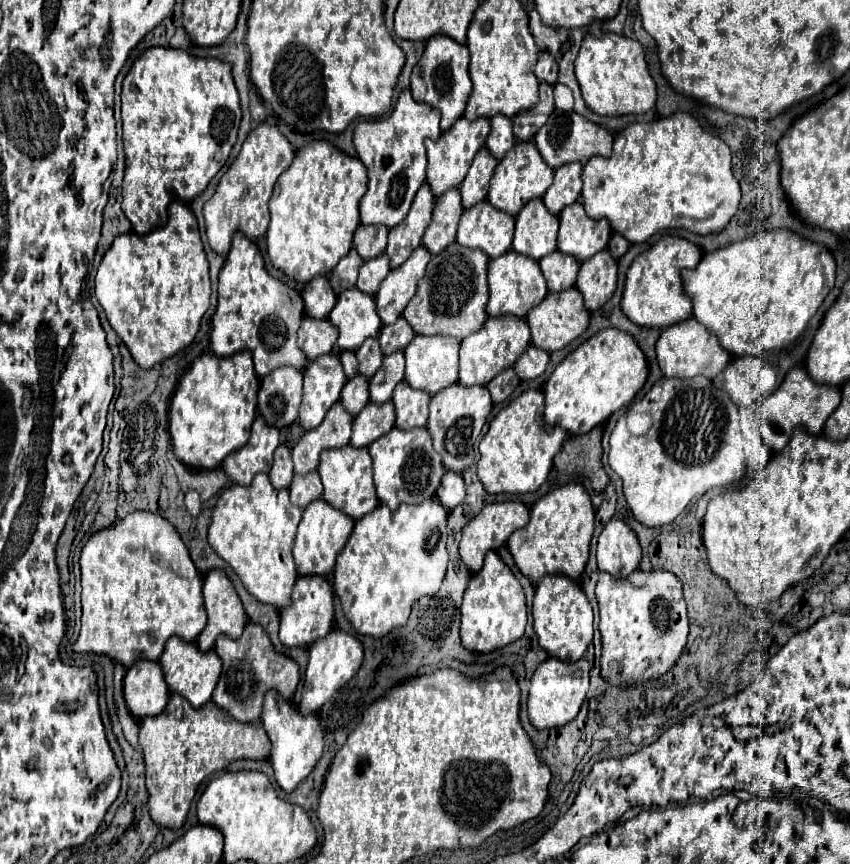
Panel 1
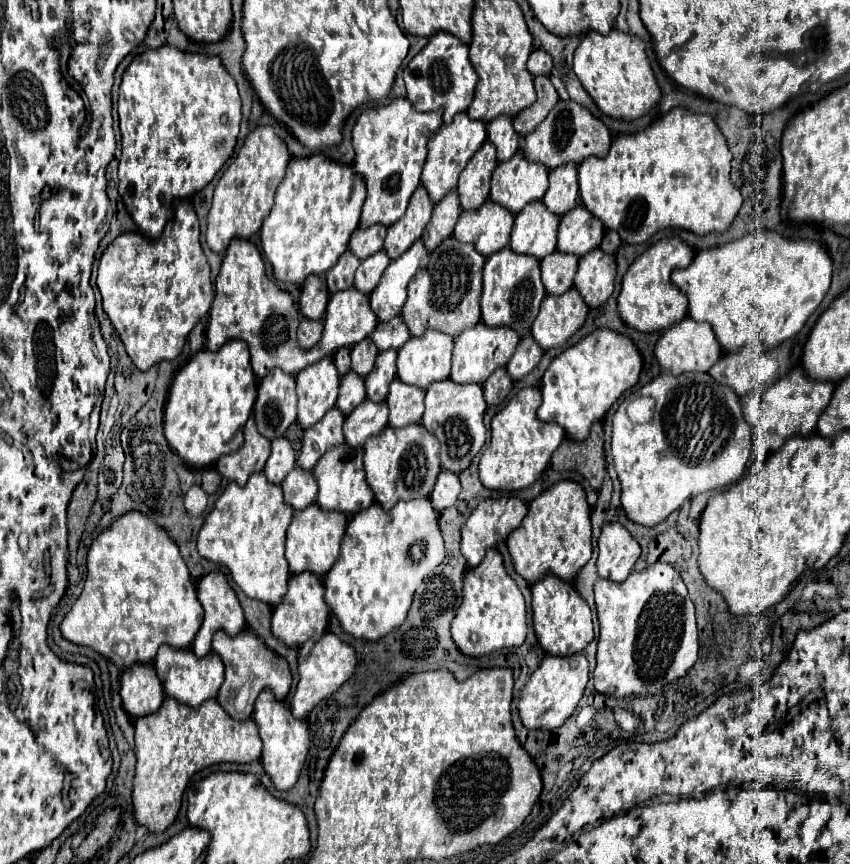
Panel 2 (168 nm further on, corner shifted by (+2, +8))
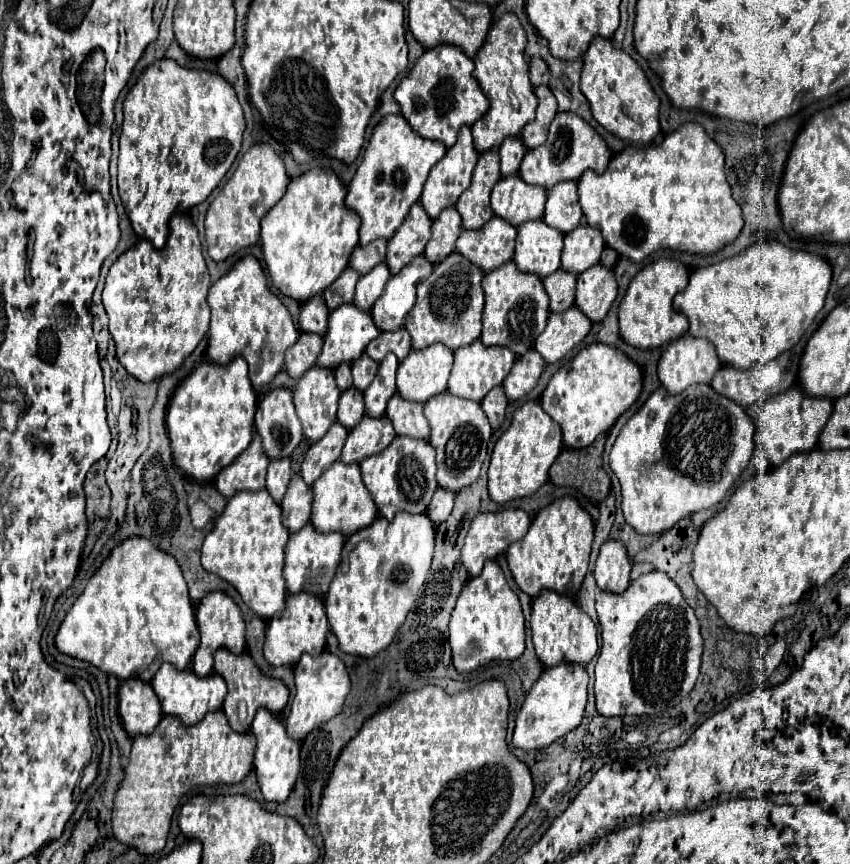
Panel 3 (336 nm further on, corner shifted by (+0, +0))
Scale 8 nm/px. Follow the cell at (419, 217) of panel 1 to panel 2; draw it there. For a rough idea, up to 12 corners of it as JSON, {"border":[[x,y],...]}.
{"border":[[425,186],[413,192],[403,218],[389,226],[385,252],[399,258],[431,218]]}

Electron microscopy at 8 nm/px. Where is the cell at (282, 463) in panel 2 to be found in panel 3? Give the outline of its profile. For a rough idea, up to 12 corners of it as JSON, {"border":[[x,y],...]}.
{"border":[[273,460],[267,490],[281,502],[291,478],[291,460]]}

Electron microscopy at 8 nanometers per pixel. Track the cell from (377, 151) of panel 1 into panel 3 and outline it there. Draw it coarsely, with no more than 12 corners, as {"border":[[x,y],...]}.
{"border":[[403,116],[375,126],[345,206],[389,240],[445,146]]}

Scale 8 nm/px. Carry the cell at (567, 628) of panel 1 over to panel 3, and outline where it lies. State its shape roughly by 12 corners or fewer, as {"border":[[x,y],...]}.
{"border":[[551,590],[533,600],[537,658],[587,666],[597,626]]}

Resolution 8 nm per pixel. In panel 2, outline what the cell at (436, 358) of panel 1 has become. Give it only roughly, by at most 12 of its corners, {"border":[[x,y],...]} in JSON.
{"border":[[439,330],[411,336],[397,376],[427,388],[447,380],[453,338]]}

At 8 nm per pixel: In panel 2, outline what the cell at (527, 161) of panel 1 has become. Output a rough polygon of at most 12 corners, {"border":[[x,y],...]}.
{"border":[[523,152],[493,170],[489,198],[517,214],[543,198],[547,166]]}

